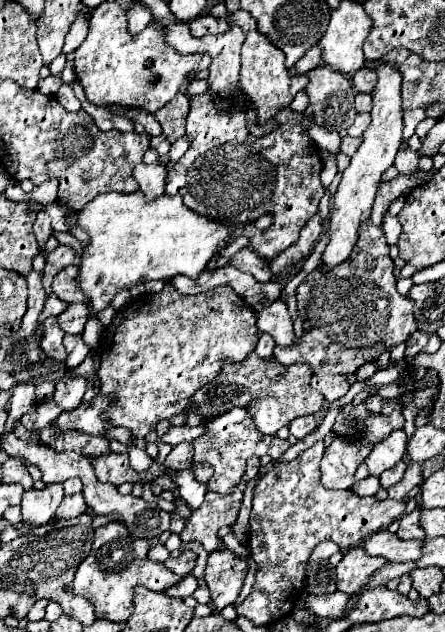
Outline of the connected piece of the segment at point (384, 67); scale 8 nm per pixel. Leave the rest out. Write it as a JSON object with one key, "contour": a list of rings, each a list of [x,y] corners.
{"contour":[[[379,61],[375,67],[375,73],[377,73],[377,85],[371,91],[371,99],[373,99],[371,125],[363,133],[363,141],[361,141],[359,149],[353,153],[351,165],[343,171],[341,183],[339,183],[337,193],[333,197],[333,211],[331,211],[331,219],[329,219],[331,237],[329,237],[329,245],[327,245],[323,259],[321,259],[321,263],[325,263],[327,269],[339,265],[341,261],[345,261],[351,255],[353,245],[357,243],[357,227],[361,225],[361,221],[365,221],[369,217],[377,185],[381,183],[381,175],[387,167],[393,165],[395,155],[399,151],[399,145],[403,141],[403,137],[401,137],[403,109],[401,109],[399,71],[397,71],[395,63]]]}

